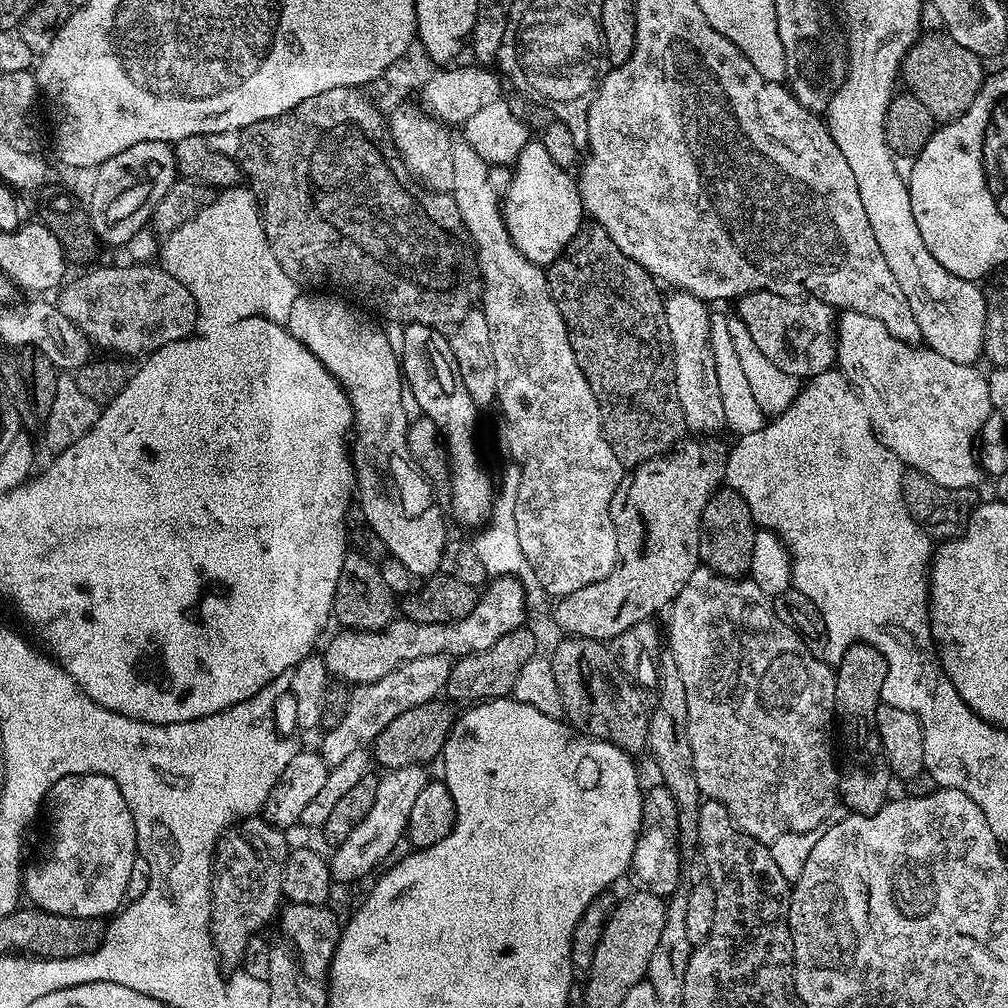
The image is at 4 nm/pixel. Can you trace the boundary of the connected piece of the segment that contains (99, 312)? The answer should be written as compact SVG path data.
M153 264L96 268L82 273L77 280L69 279L58 292L60 312L70 318L97 349L105 348L108 351L105 353L120 358L146 358L162 346L189 339L198 328L194 294L163 266Z

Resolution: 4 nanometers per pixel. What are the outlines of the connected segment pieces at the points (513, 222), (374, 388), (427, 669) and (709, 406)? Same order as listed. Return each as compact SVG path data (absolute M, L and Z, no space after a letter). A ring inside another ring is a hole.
M529 142L516 159L512 181L502 193L502 211L505 226L517 250L529 262L539 266L550 265L562 255L564 248L580 231L586 216L577 181L573 177L571 180L556 165L546 145L536 142Z
M332 294L297 295L294 306L290 306L290 318L286 325L289 334L298 338L318 362L348 396L352 404L352 422L356 432L356 445L350 448L352 470L356 473L355 491L358 493L358 504L368 519L368 524L376 528L376 536L389 548L393 559L402 562L406 570L410 570L413 578L427 578L440 572L442 550L450 539L450 533L444 529L444 516L432 505L432 492L429 481L421 475L419 469L412 463L408 455L407 432L410 415L406 402L401 397L402 369L400 358L391 350L383 327L371 324L367 315L359 316L357 309L351 303L337 298Z
M427 656L426 658L414 658L404 664L398 665L390 674L378 678L369 684L362 684L351 689L348 696L348 705L342 714L342 718L337 724L331 725L327 729L324 741L318 745L320 757L329 766L335 766L342 762L349 754L354 754L354 750L371 745L376 735L398 714L410 710L414 706L433 703L437 699L436 695L444 692L444 683L448 680L448 675L452 669L454 660L451 656Z
M674 290L670 294L665 297L664 313L667 314L667 329L670 330L675 393L678 394L678 402L682 406L685 429L692 434L719 433L716 431L720 427L723 429L726 421L721 387L718 386L717 364L709 342L709 307L705 301L686 291Z

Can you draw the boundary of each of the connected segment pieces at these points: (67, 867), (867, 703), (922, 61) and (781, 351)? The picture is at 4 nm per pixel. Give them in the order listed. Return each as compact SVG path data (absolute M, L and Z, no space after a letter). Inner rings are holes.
M87 772L84 776L63 776L60 781L48 791L46 797L46 812L48 808L48 853L44 860L37 864L32 864L23 869L22 872L22 892L25 897L28 896L35 907L41 908L44 912L50 914L62 914L63 916L77 916L78 918L108 918L121 911L122 905L126 900L126 878L130 878L130 870L134 867L134 858L138 855L136 846L136 827L134 818L130 814L130 806L126 806L126 798L122 790L110 778L106 778L97 772Z
M852 644L849 646L846 654L842 654L842 658L834 668L836 673L836 689L834 690L834 698L836 699L835 719L838 721L839 739L840 736L844 739L844 756L842 752L842 763L839 765L840 790L838 796L842 804L848 807L847 811L857 816L873 816L883 804L887 804L890 799L888 787L894 783L894 777L888 769L886 754L882 750L882 742L876 729L876 711L882 703L884 695L882 682L886 682L887 669L886 658L877 648L869 644Z
M937 30L929 34L921 35L920 39L912 43L910 49L904 56L903 62L900 64L900 76L908 83L907 91L918 98L918 102L922 102L922 106L926 106L926 110L930 110L930 114L940 124L949 124L952 120L962 118L962 114L966 114L966 110L970 110L970 106L974 102L974 98L980 92L980 88L984 85L986 79L986 71L982 65L981 57L976 56L970 50L966 50L966 46L961 46L959 42L954 42L954 38L949 36L943 30Z
M747 292L735 301L735 315L745 323L762 354L778 368L797 378L811 378L836 364L834 310L821 300L789 298L773 292Z

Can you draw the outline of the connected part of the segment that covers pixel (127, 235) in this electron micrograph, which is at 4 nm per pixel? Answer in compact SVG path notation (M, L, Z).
M151 140L150 142L138 142L138 146L130 146L122 150L122 154L114 154L105 164L95 169L96 181L92 184L92 204L90 203L90 215L92 229L96 231L97 241L104 244L128 244L140 232L140 227L147 225L152 218L154 206L162 202L166 190L176 183L178 173L176 159L172 153L173 145L167 140Z

